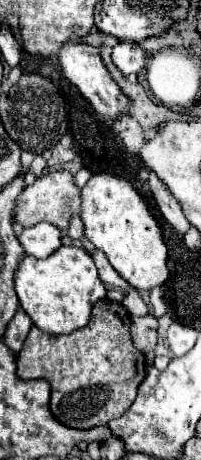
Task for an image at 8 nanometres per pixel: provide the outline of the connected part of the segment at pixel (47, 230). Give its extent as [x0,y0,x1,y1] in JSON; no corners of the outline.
[19,223,61,259]

